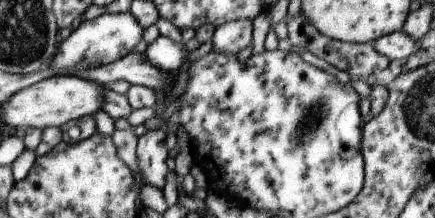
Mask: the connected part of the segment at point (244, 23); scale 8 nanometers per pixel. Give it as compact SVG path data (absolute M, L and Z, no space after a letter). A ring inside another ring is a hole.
M239 19L229 21L215 28L212 41L212 53L238 55L253 40L253 21Z

